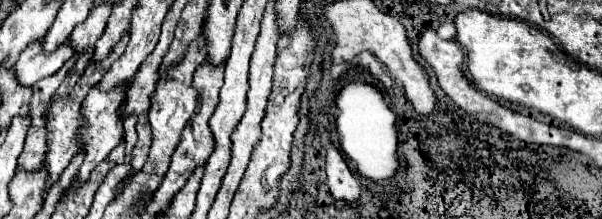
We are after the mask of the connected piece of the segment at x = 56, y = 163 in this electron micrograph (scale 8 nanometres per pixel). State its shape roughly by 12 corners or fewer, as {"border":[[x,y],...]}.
{"border":[[127,36],[109,58],[89,64],[63,100],[47,112],[47,188],[79,152],[81,102],[123,54]]}

